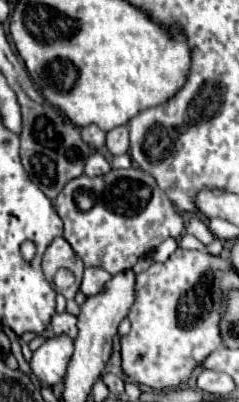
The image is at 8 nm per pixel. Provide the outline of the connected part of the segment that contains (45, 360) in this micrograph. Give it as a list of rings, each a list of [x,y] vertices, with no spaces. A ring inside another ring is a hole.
[[[64,334],[48,338],[32,356],[30,368],[34,376],[44,384],[44,386],[54,386],[66,376],[68,362],[72,358],[74,346],[72,340]]]

